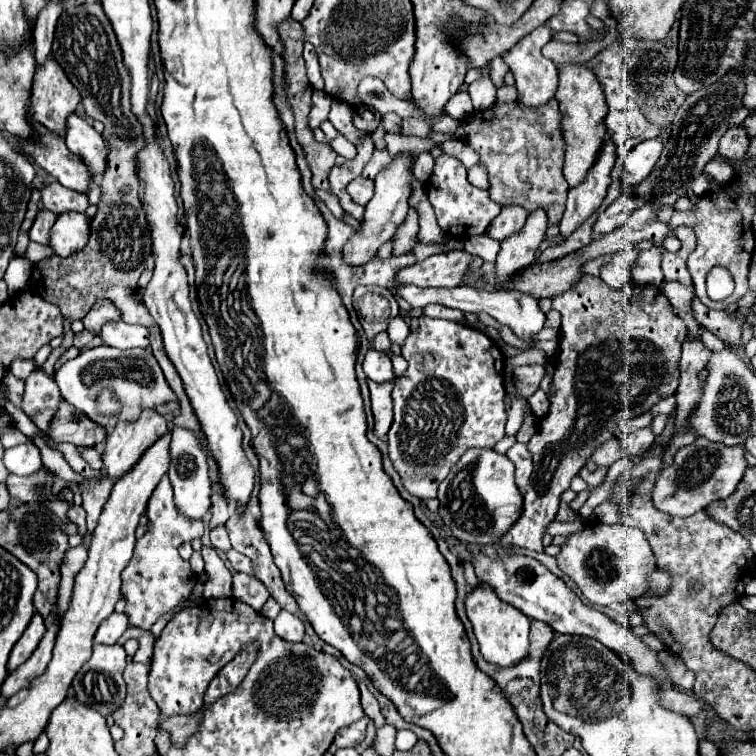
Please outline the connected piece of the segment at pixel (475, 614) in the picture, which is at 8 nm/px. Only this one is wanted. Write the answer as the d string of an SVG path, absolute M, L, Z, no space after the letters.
M478 587L466 597L466 615L474 627L474 635L480 645L480 653L488 663L498 667L514 667L528 657L530 649L530 621L520 609L504 603L492 587Z

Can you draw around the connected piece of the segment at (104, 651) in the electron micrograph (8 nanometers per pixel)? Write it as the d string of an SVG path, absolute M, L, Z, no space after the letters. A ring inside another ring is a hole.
M94 645L92 657L86 661L86 665L78 671L78 675L72 681L74 697L86 705L96 709L102 717L108 717L114 709L118 709L124 703L126 697L126 683L124 683L124 667L126 667L126 651L122 645Z

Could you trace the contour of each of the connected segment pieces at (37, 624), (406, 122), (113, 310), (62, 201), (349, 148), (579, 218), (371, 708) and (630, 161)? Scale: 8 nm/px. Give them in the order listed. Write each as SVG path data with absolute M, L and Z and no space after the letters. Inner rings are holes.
M34 613L34 617L32 617L32 621L28 623L24 635L20 637L20 641L14 645L14 649L12 649L12 653L10 653L8 671L12 671L12 669L16 669L18 665L22 665L22 663L34 653L34 649L36 649L38 643L40 643L40 639L44 637L44 633L46 633L46 625L44 625L42 615L40 615L40 613Z
M402 119L402 135L426 137L430 133L430 123L424 119Z
M102 299L102 301L98 301L98 303L86 313L86 317L84 317L82 321L84 321L84 327L86 327L88 331L98 333L106 321L120 319L120 315L122 315L120 309L118 309L112 301Z
M54 181L42 189L42 205L56 215L64 211L86 211L88 195L76 193Z
M338 133L332 141L328 141L330 143L330 147L338 153L338 155L342 155L342 157L346 157L346 159L352 159L354 155L356 155L356 147L342 135L342 133Z
M606 139L598 151L594 165L590 167L586 179L568 191L566 211L560 221L560 235L568 237L588 215L592 215L602 199L606 197L606 187L610 185L610 171L614 167L618 153L612 139Z
M360 683L360 697L362 697L362 707L364 707L364 711L366 711L366 717L370 717L370 719L374 721L376 729L384 727L384 725L386 725L386 719L384 719L384 715L380 713L380 705L378 705L376 697L366 689L364 683Z
M648 139L642 141L640 145L636 145L632 149L632 153L628 153L626 157L626 165L622 171L622 185L638 185L644 177L648 177L648 173L652 171L652 167L656 165L660 153L662 153L664 145L658 139Z

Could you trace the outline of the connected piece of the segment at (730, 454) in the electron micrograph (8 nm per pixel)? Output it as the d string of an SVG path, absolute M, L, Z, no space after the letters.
M698 437L692 445L680 449L674 457L674 463L660 473L652 491L652 501L656 509L678 517L688 517L714 501L726 499L736 489L748 467L744 455L746 455L744 445L728 447L722 443L708 441L706 437Z

